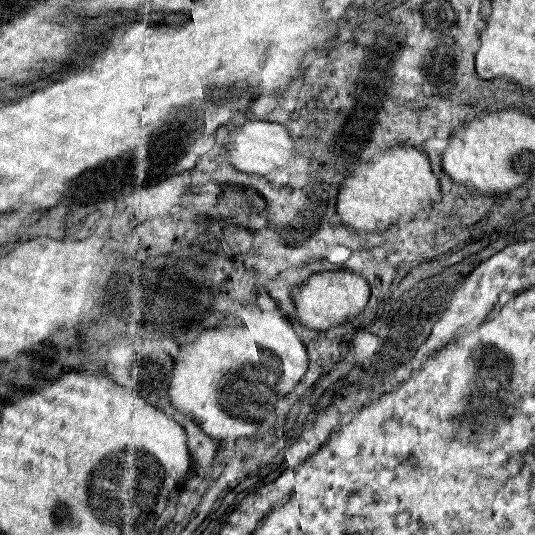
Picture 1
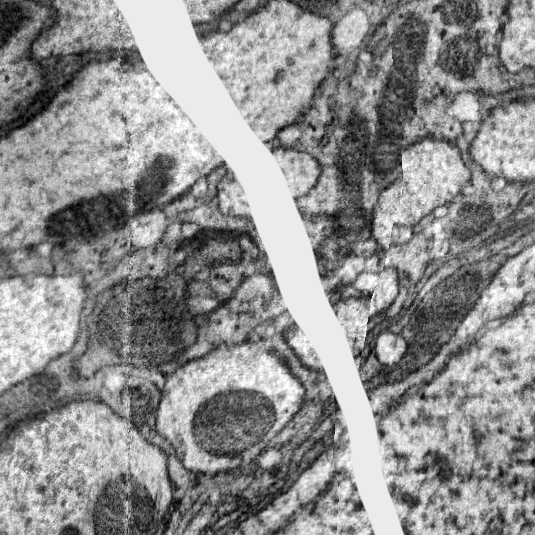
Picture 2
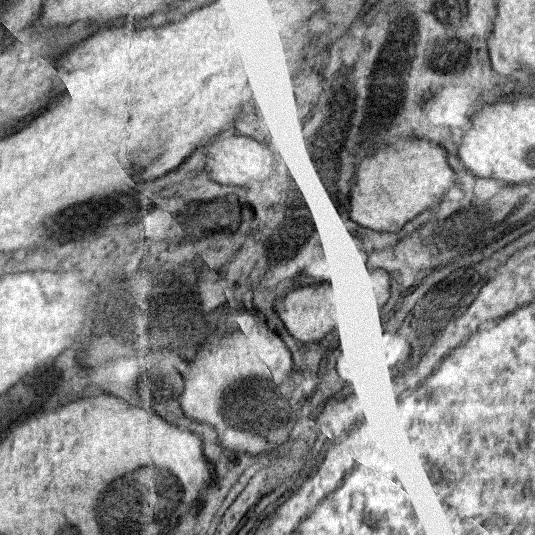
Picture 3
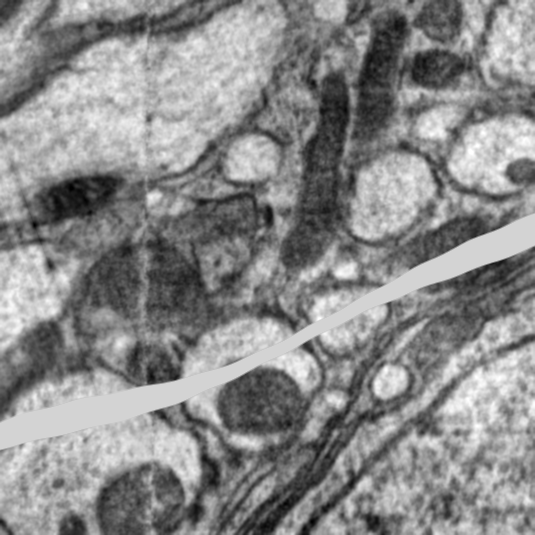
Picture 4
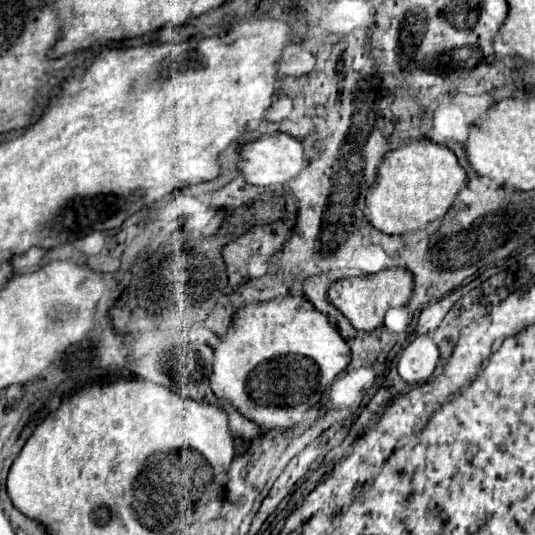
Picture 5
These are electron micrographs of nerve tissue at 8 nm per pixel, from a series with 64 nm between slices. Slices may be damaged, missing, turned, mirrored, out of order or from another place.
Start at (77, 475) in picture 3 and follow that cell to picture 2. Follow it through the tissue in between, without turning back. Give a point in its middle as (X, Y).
(76, 495)

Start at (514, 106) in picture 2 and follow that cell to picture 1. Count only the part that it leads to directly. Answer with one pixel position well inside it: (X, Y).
(499, 151)

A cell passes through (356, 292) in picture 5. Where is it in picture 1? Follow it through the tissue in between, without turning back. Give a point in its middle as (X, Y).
(326, 298)

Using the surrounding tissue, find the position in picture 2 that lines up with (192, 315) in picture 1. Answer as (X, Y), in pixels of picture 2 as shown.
(180, 347)

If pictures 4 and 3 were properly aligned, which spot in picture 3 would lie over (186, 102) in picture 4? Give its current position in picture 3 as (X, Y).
(165, 102)

